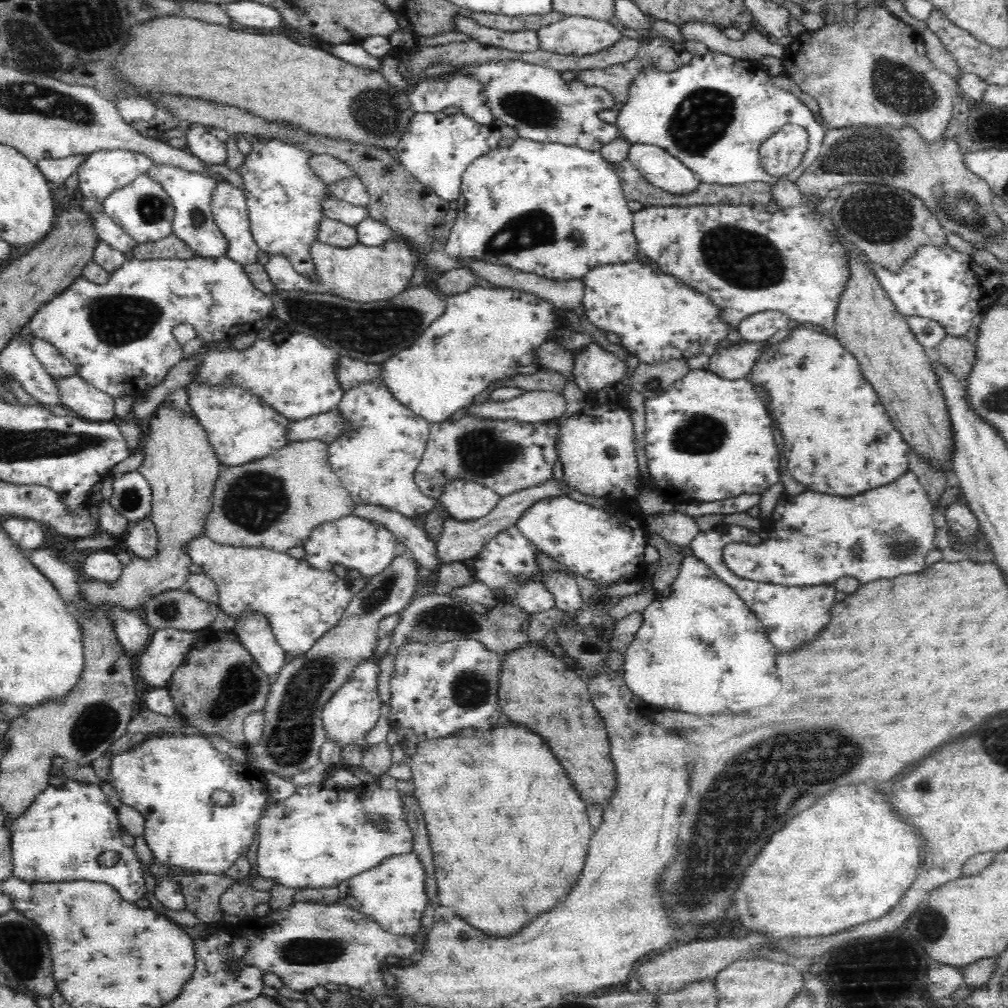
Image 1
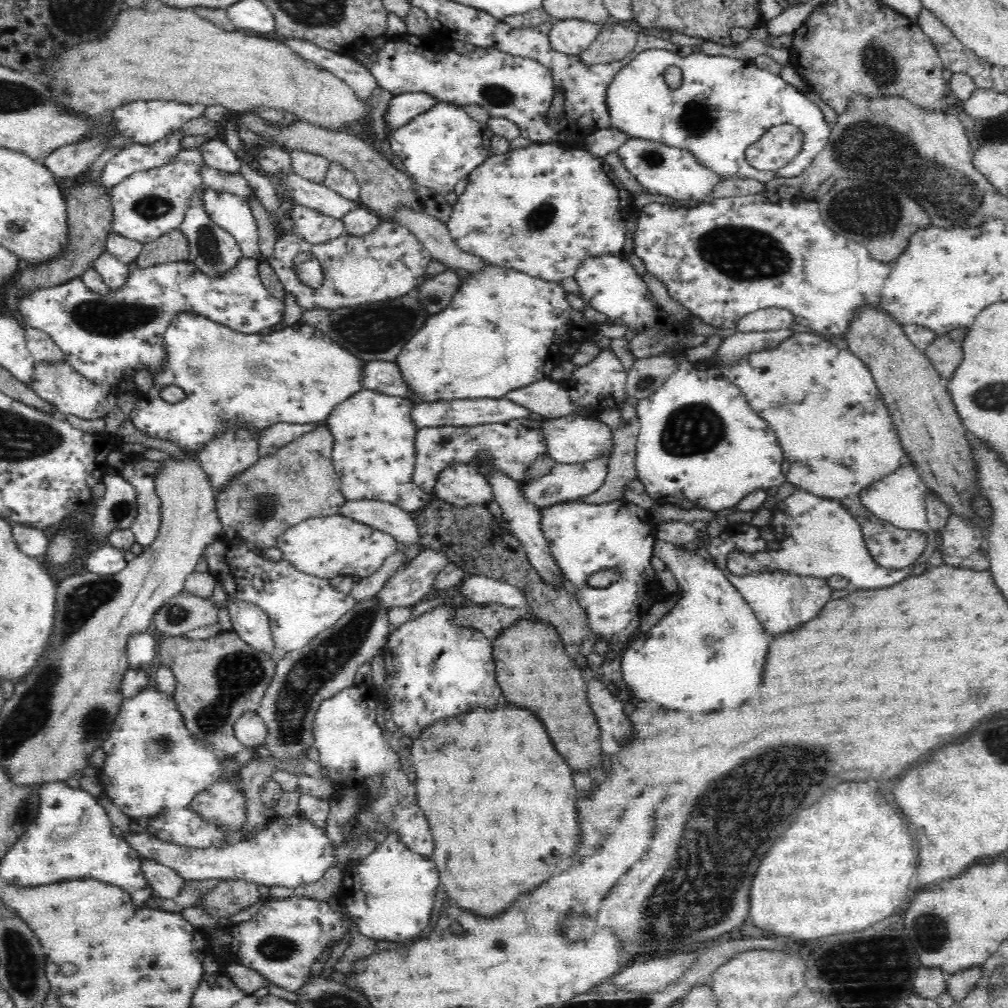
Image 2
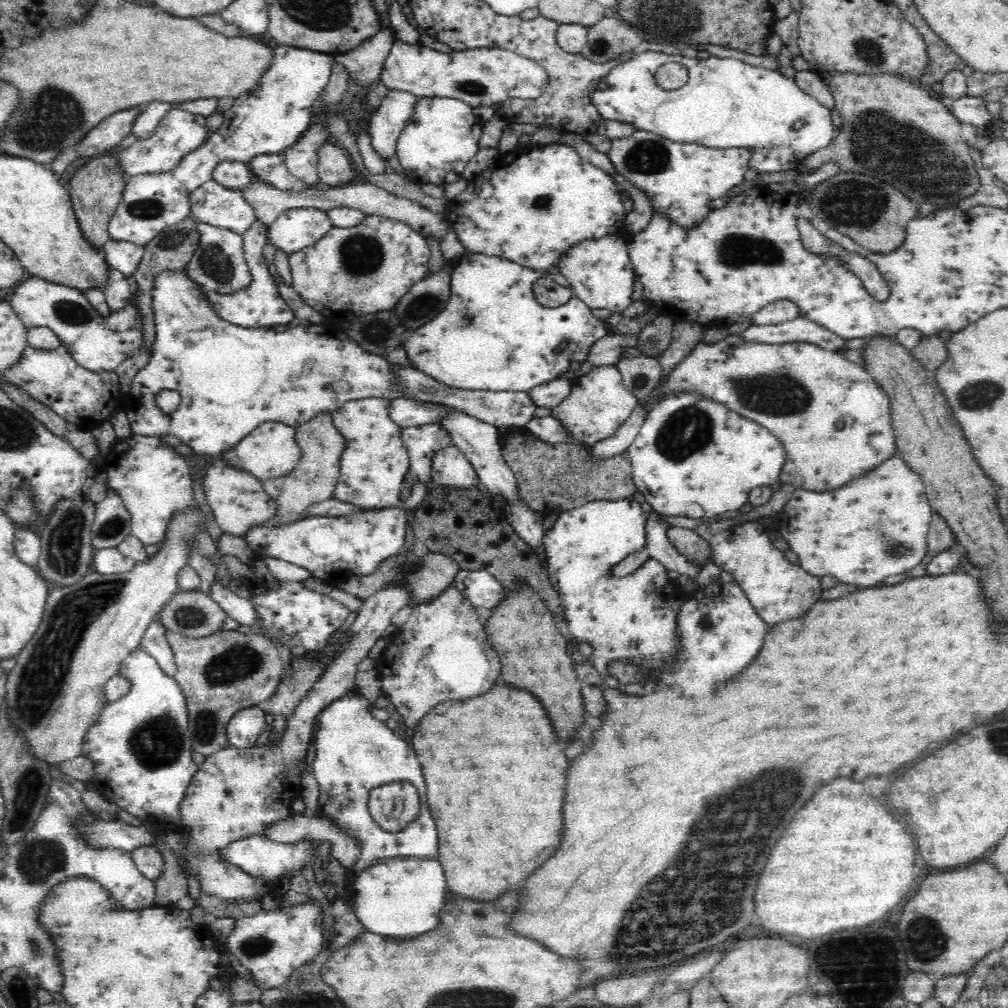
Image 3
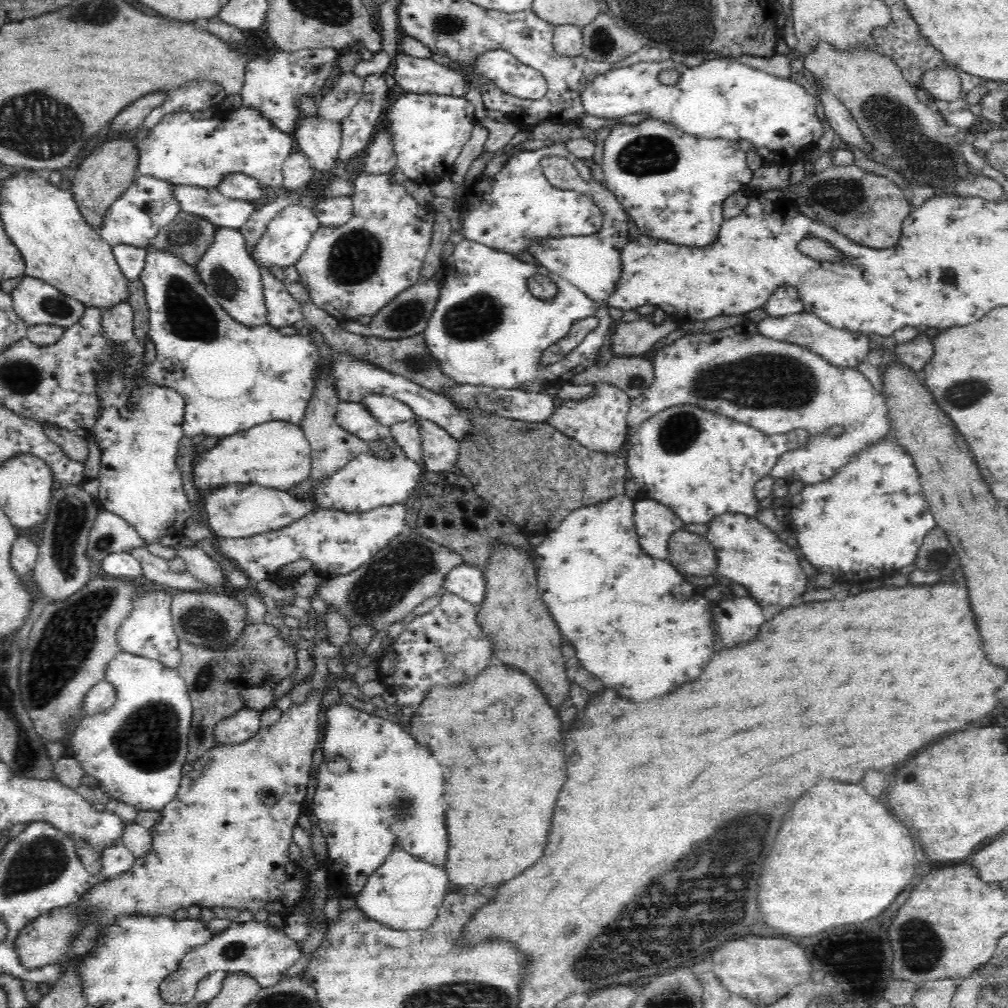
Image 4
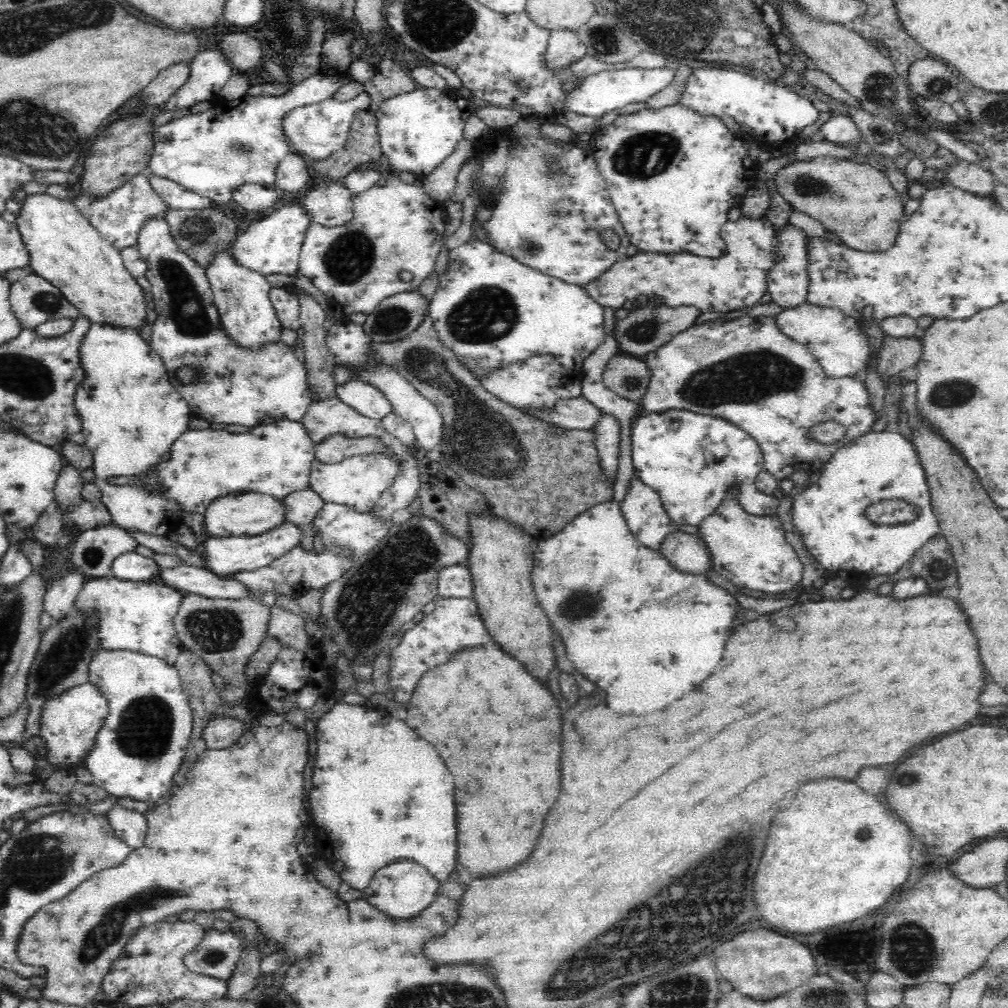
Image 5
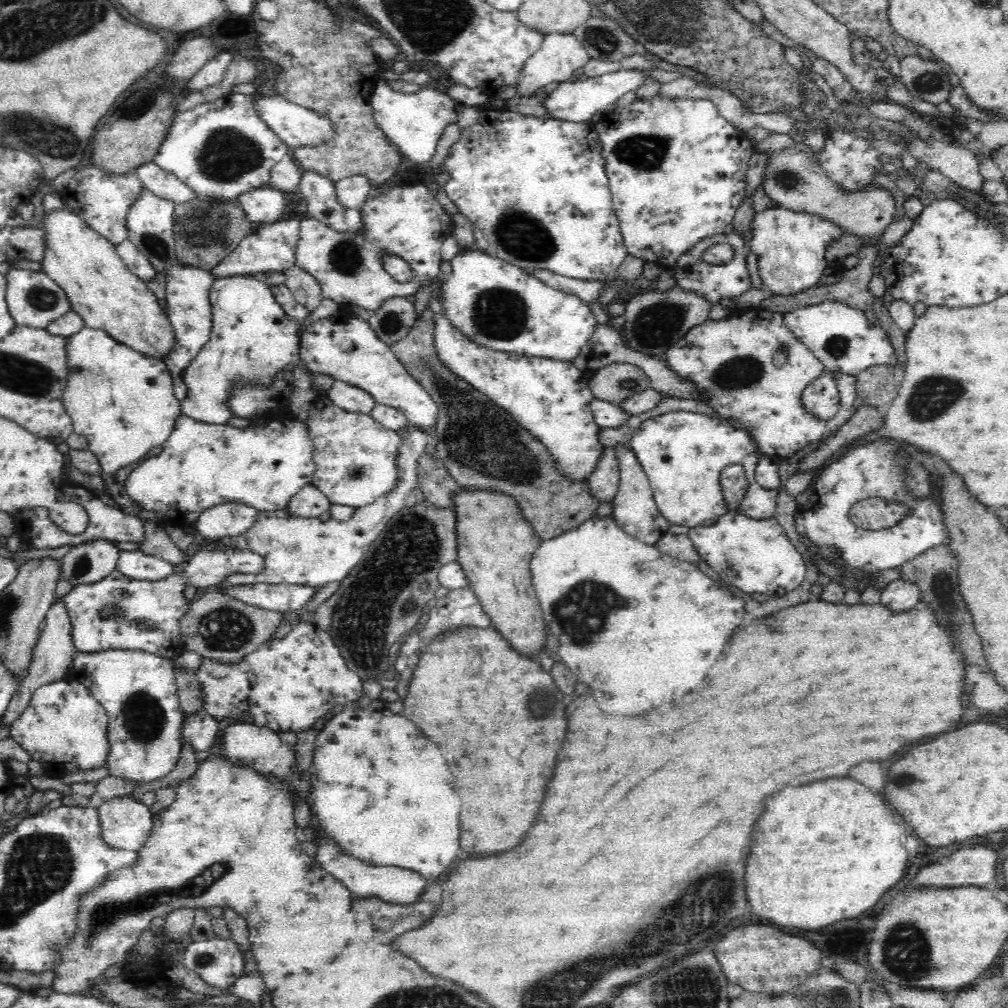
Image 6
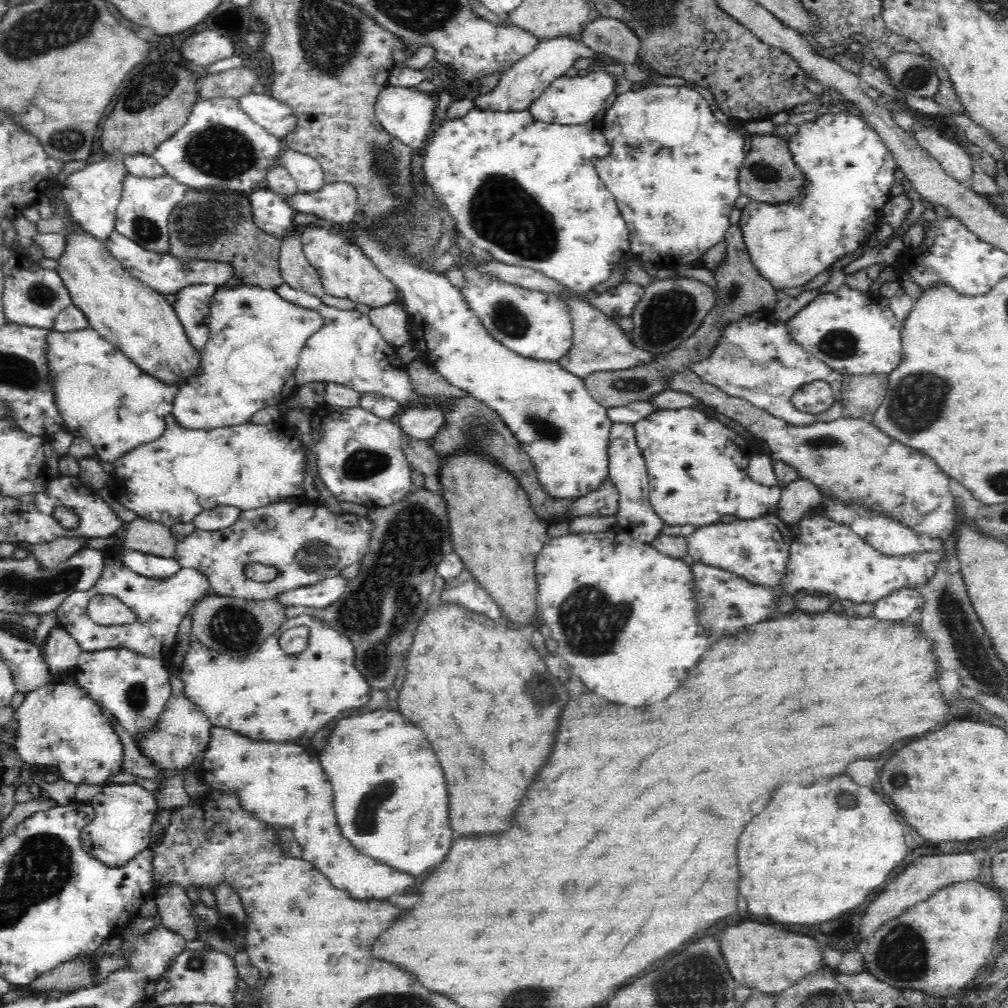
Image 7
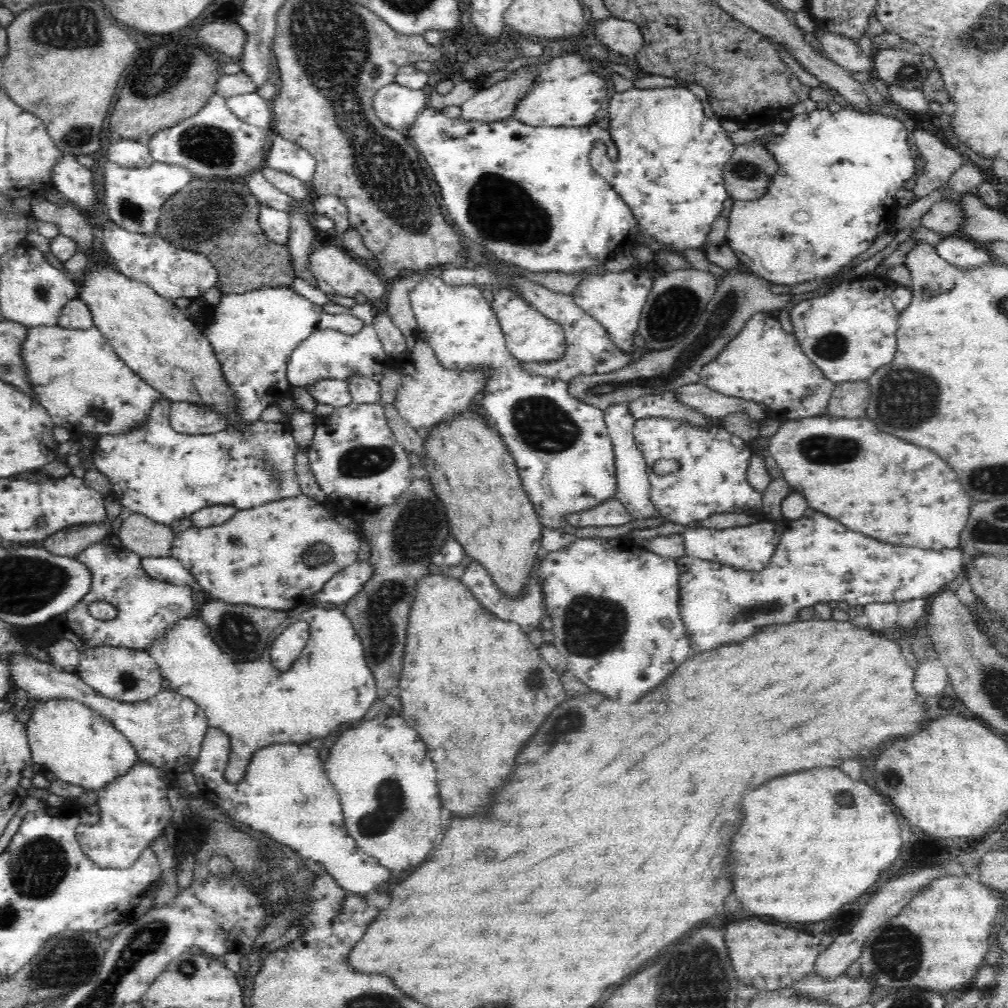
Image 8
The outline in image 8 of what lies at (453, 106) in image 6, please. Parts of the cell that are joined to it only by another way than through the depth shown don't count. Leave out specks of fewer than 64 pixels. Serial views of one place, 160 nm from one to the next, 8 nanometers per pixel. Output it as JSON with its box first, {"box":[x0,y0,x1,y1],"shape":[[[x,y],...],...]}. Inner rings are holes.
{"box":[373,82,428,134],"shape":[[[394,82],[378,90],[373,98],[373,107],[385,125],[407,134],[416,122],[418,115],[428,106],[428,95],[428,89],[414,90]]]}

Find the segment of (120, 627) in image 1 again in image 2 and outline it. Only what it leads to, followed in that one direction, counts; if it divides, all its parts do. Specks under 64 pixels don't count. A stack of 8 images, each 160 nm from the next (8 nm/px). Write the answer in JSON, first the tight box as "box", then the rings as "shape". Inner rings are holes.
{"box":[126,629,159,669],"shape":[[[153,629],[134,632],[126,640],[130,669],[148,666],[157,657],[159,637]]]}

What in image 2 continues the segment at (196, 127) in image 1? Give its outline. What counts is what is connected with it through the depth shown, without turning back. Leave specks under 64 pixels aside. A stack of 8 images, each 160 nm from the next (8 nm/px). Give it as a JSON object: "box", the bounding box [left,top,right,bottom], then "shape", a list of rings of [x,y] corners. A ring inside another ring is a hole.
{"box":[196,139,240,172],"shape":[[[208,139],[196,149],[198,149],[204,163],[210,168],[224,172],[239,172],[240,155],[230,149],[225,139]]]}

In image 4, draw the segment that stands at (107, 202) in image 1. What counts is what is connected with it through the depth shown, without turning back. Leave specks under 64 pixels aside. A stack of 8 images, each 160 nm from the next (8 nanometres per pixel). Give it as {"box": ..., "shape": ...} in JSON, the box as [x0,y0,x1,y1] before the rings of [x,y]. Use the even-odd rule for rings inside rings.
{"box":[98,48,338,249],"shape":[[[274,48],[274,52],[260,52],[248,63],[245,81],[241,90],[241,106],[260,112],[272,125],[286,134],[294,135],[302,111],[298,103],[302,97],[312,100],[320,93],[334,68],[338,50],[335,48],[302,49],[286,52]],[[137,172],[126,192],[106,211],[98,234],[113,248],[118,244],[130,244],[147,249],[162,228],[172,224],[177,214],[182,211],[179,200],[174,196],[174,189],[175,184],[167,180]]]}

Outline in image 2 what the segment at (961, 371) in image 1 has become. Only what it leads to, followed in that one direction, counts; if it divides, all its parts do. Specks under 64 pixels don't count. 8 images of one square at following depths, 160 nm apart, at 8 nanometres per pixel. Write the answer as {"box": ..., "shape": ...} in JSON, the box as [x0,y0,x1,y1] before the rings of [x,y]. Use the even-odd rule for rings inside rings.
{"box":[924,335,964,385],"shape":[[[948,335],[936,337],[924,352],[940,374],[944,385],[954,378],[964,358],[963,343],[960,340],[952,340]]]}

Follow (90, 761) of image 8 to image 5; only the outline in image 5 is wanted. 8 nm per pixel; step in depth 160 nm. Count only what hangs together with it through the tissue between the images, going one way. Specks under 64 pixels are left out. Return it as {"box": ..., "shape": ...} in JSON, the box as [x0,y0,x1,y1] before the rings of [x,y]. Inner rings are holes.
{"box":[40,682,109,771],"shape":[[[88,682],[52,697],[43,710],[40,736],[50,751],[48,762],[55,768],[67,768],[70,771],[83,766],[85,755],[94,747],[98,730],[103,726],[106,716],[109,716],[109,700],[95,684]]]}

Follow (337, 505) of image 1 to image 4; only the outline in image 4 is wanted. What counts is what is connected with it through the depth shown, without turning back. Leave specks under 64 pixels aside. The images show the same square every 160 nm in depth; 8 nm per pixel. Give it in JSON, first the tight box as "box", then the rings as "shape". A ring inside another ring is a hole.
{"box":[286,375,390,500],"shape":[[[326,375],[320,378],[317,387],[314,389],[312,398],[307,406],[306,414],[300,423],[306,439],[310,443],[310,452],[312,464],[310,474],[306,480],[302,480],[300,484],[294,484],[290,488],[286,488],[286,493],[292,495],[298,500],[308,500],[315,496],[315,492],[320,488],[326,479],[336,474],[341,468],[350,462],[359,452],[376,452],[377,456],[390,456],[390,449],[384,443],[372,441],[366,443],[362,439],[345,431],[335,419],[338,405],[341,403],[336,397],[336,389],[332,387],[331,380]]]}

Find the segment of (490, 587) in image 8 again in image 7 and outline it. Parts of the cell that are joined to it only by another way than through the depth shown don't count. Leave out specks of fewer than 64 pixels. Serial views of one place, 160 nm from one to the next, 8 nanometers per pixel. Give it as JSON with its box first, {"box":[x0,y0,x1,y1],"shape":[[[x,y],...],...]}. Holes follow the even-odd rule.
{"box":[440,579,502,621],"shape":[[[474,579],[465,581],[459,586],[444,589],[441,592],[440,600],[440,607],[458,605],[497,621],[502,619],[502,611],[498,609],[498,605]]]}

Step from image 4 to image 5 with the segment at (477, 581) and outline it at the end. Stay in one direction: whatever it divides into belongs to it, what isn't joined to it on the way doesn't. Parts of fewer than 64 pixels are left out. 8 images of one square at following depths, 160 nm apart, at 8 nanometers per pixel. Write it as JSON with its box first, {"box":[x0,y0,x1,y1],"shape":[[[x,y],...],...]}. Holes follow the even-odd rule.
{"box":[437,565,474,598],"shape":[[[469,565],[443,567],[437,576],[437,589],[440,597],[470,598],[473,596],[474,583]]]}

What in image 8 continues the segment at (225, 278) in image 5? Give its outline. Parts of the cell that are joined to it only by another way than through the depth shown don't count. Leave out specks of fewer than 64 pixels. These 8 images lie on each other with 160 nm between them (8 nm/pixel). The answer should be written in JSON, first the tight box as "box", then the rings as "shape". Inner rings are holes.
{"box":[169,287,362,436],"shape":[[[264,287],[242,295],[232,293],[224,295],[221,302],[215,308],[209,308],[206,319],[204,336],[210,341],[210,347],[221,365],[221,370],[228,383],[228,389],[232,393],[232,408],[228,414],[221,414],[209,406],[209,404],[196,404],[195,402],[171,401],[169,421],[172,428],[182,435],[192,436],[202,434],[214,434],[228,428],[232,423],[253,423],[260,418],[268,407],[276,405],[280,399],[292,396],[292,386],[288,381],[288,364],[295,348],[303,343],[314,331],[318,329],[334,329],[346,334],[354,334],[362,328],[362,321],[348,314],[332,315],[322,311],[318,305],[310,300],[295,294],[290,287]]]}

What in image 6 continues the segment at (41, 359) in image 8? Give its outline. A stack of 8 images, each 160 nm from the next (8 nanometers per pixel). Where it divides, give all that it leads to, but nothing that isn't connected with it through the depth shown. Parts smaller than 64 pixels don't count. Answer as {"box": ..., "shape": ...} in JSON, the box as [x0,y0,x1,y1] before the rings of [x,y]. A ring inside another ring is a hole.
{"box":[63,326,182,517],"shape":[[[86,326],[69,336],[67,362],[70,380],[63,394],[63,405],[73,420],[73,432],[86,436],[89,449],[100,463],[98,474],[106,486],[105,492],[114,500],[116,508],[127,516],[140,517],[144,511],[142,505],[128,496],[125,485],[118,482],[116,475],[127,464],[143,461],[150,450],[163,446],[173,433],[177,418],[182,415],[181,402],[176,398],[167,365],[159,357],[142,354],[122,344],[106,331]]]}

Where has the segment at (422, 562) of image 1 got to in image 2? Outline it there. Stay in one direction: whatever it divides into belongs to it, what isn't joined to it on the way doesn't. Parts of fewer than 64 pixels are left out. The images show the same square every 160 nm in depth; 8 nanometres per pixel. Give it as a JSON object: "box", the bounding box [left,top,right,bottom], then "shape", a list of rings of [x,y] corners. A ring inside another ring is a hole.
{"box":[340,500,424,550],"shape":[[[381,500],[346,501],[340,515],[392,535],[402,548],[417,545],[424,550],[414,515],[395,504]]]}

